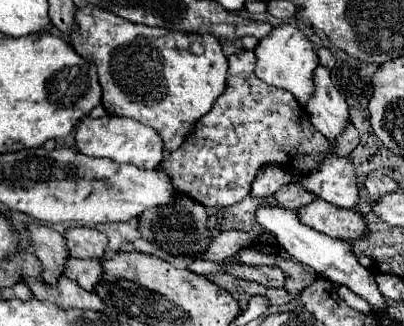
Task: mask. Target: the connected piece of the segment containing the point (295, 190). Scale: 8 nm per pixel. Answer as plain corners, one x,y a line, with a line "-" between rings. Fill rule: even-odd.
293,182
287,184
287,186
283,186
283,188
279,188
275,192
275,198
277,198
277,204
289,206
293,210
299,210
299,208
311,204
313,200
317,200
317,196
313,196
313,192
301,188
299,184
293,184

